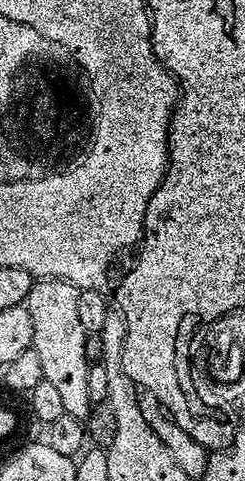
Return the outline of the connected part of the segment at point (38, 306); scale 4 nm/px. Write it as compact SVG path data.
M38 279L33 285L31 294L25 299L25 308L31 314L33 327L33 347L31 351L39 354L43 365L44 380L55 386L55 391L63 401L66 416L73 416L79 421L86 419L93 399L87 394L87 374L91 363L85 357L85 340L87 333L79 323L77 297L78 288L66 280Z

